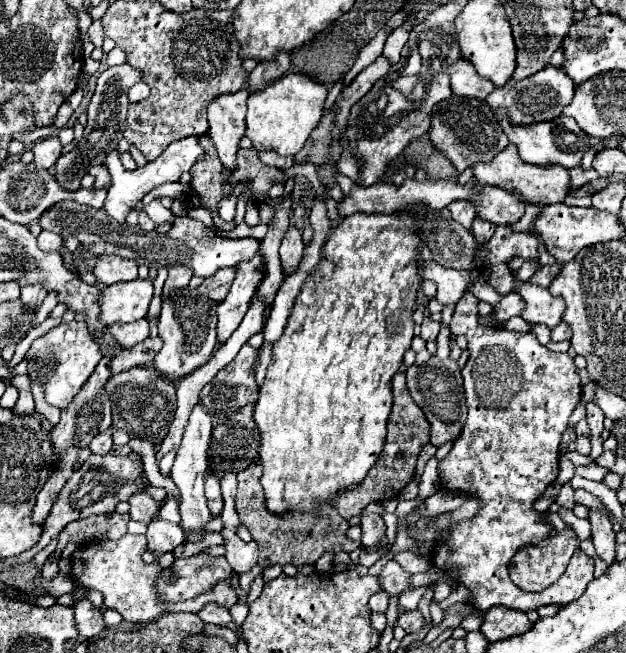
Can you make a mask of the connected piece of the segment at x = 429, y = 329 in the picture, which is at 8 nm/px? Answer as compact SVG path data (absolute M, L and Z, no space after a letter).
M426 316L420 328L422 328L420 336L422 336L426 342L428 342L428 340L436 340L436 336L438 336L438 332L440 332L440 322L434 322L430 316Z

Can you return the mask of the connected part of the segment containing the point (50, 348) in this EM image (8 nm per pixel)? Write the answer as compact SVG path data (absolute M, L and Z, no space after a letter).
M72 320L70 324L60 324L44 336L36 338L26 352L28 356L28 372L26 376L32 382L38 382L44 388L44 398L48 404L56 408L66 408L76 392L82 388L84 380L94 372L96 364L102 358L100 344L92 338L88 326L84 322Z

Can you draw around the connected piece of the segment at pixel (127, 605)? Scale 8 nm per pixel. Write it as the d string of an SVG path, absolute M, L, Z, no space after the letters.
M126 534L120 540L104 540L96 544L84 544L84 548L76 548L74 554L70 556L70 572L74 584L88 588L88 590L98 590L104 594L106 606L120 612L124 620L136 622L136 624L146 624L162 616L164 612L200 612L208 602L216 602L224 608L232 608L238 602L236 590L230 586L216 584L210 592L204 592L196 598L176 602L176 604L166 604L160 600L160 594L156 590L156 578L162 572L162 566L158 562L146 566L142 560L142 554L146 550L146 536L134 536Z

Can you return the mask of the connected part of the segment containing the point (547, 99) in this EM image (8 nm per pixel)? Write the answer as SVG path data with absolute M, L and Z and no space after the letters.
M546 66L544 70L516 82L514 86L502 86L502 88L494 88L494 92L486 98L486 102L492 108L508 108L510 110L510 120L512 124L532 124L538 120L556 120L564 106L568 102L572 102L574 96L574 84L568 78L568 74L562 68L556 66Z

